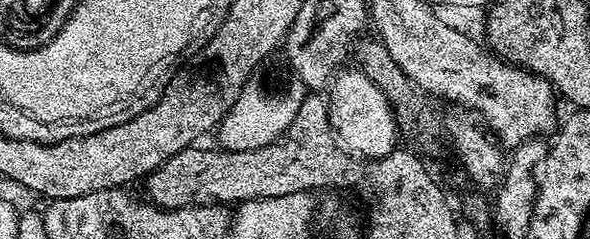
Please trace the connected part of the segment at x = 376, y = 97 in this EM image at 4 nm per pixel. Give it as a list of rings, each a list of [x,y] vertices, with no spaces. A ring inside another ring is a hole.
[[[348,67],[333,76],[328,91],[329,120],[338,142],[348,152],[366,159],[382,159],[396,150],[399,124],[386,95],[360,68]]]

